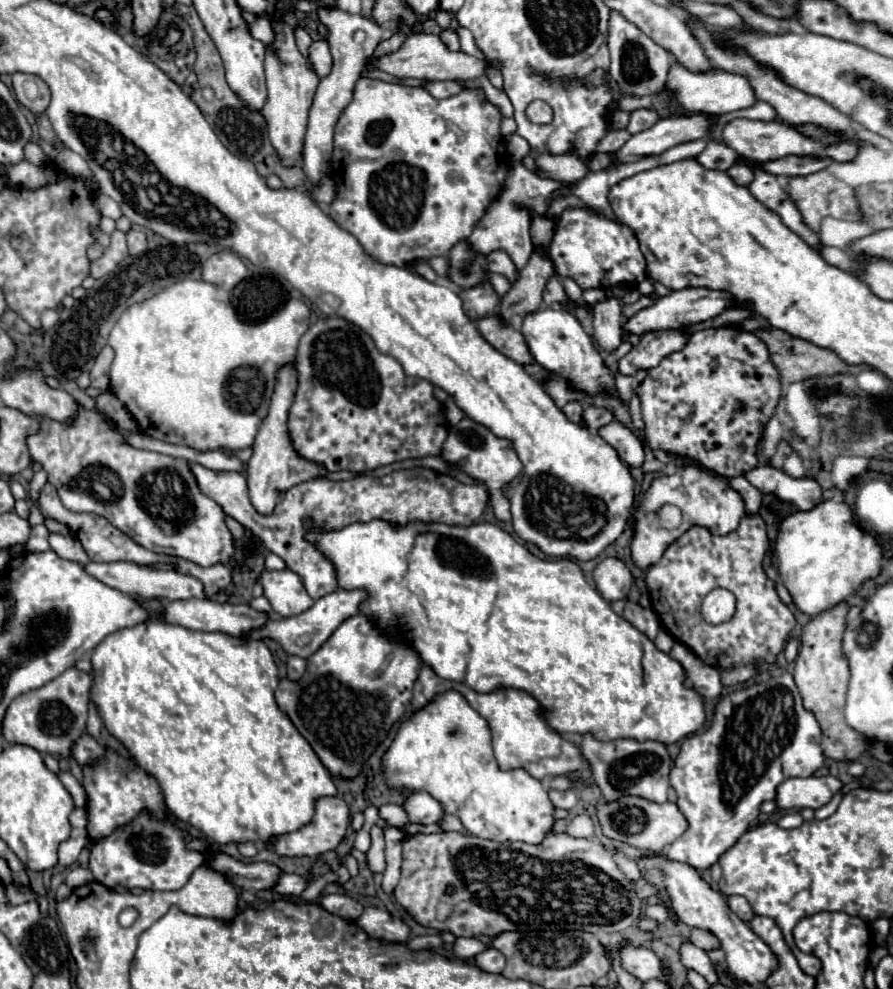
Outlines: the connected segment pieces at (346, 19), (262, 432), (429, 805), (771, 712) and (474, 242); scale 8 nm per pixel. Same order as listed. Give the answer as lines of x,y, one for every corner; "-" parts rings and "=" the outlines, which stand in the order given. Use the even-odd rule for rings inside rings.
318,7
318,19
324,23
324,27
328,29
328,45
332,51
332,59
334,59
334,67
332,73
324,79
320,79
318,91
314,95
312,107
310,107
310,119
308,119
308,131
306,131
306,139
304,139
304,151
302,151
302,169
308,175
308,179
320,181
330,167
330,157
332,157
332,135
334,135
334,125
338,121
338,115
342,113
342,109
352,101
352,91
356,81
360,79
362,73
362,65
364,61
374,53
374,49
378,47
378,43
394,37
396,33
400,33
400,29
384,29
378,27
372,19
364,17
364,15
354,15
354,13
346,13
342,9
336,7
=
282,365
276,373
276,385
274,385
274,393
272,393
272,399
270,399
270,407
268,407
268,415
264,417
260,429
258,429
258,437
252,445
252,457
248,461
248,471
246,471
246,477
248,477
248,491
250,491
250,501
252,505
260,511
260,513
272,513
276,501
278,501
278,493
280,489
290,489
298,483
304,483
304,481
310,481
314,477
320,477
326,473
326,469
318,463
312,463
312,461
306,461
302,459
294,447
292,447
292,441
290,441
290,435
288,435
288,409
294,401
294,393
296,393
296,387
298,387
298,373
294,369
294,365
=
424,791
422,793
410,793
404,809
406,809
412,823
432,825
432,823
440,823
444,819
442,805
438,801
434,801
434,797
430,797
=
780,673
768,677
752,687
736,691
720,699
714,711
712,727
706,733
696,733
684,739
680,755
674,761
670,773
670,785
678,793
678,807
688,819
688,831
666,849
666,857
674,861
684,861
698,871
708,869
718,861
718,857
732,847
750,823
760,815
760,805
764,801
776,799
776,789
782,781
790,777
808,777
824,767
824,753
820,747
822,729
814,713
804,709
802,695
790,673
=
514,163
508,171
506,183
502,187
502,193
492,201
490,209
486,211
484,219
480,221
480,225
474,229
474,233
468,237
468,243
488,255
496,249
506,251
514,265
518,269
522,269
522,265
526,265
530,253
534,251
534,243
532,243
532,235
530,235
530,225
534,215
544,217
548,213
548,207
554,199
554,193
562,187
574,187
574,183
564,183
564,181
556,181
556,179
544,179
540,175
536,175
534,171
528,171
522,163

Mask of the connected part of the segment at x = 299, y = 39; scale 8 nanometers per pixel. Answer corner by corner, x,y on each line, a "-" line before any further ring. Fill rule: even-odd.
302,27
296,29
296,45
298,45
300,53
308,59
308,57
310,57
310,55
308,55
308,49
310,49
310,45
312,45
312,39
310,39
310,35
308,35

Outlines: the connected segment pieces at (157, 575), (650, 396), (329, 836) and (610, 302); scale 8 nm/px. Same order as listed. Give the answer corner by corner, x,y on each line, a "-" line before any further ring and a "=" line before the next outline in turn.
88,563
84,567
92,577
102,581
108,587
114,587
122,593
128,595
138,595
138,597
158,597
162,601
176,601
176,599
190,599
190,597
202,597
206,599
206,591
202,589
202,581
196,577
178,573
178,571
156,571
148,569
146,565
136,565
136,563
=
720,327
692,333
682,351
664,357
658,367
648,371
646,379
636,387
636,393
642,405
642,443
646,447
652,451
662,449
676,457
690,457
702,467
732,479
758,465
756,451
760,431
774,415
780,399
780,381
766,345
754,333
744,331
742,327
=
320,797
314,803
312,821
296,831
292,831
292,833
286,833
280,837
270,837
268,849
282,855
282,857
316,857
320,853
336,849
340,845
340,841
344,839
348,825
350,825
348,805
340,797
=
608,297
592,305
594,321
594,341
604,351
614,351
622,343
622,301

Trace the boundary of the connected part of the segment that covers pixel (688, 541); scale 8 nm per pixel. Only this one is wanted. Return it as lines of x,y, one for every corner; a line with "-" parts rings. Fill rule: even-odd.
744,515
736,531
728,535
712,535
704,527
690,527
682,537
670,543
658,563
646,571
646,585
652,607
662,625
694,651
704,665
718,669
724,687
746,683
756,677
756,659
776,663
786,641
796,627
796,617
778,597
774,583
762,569
762,559
768,549
766,523
756,515
-
716,587
736,595
736,615
720,625
710,625
700,615
702,599

